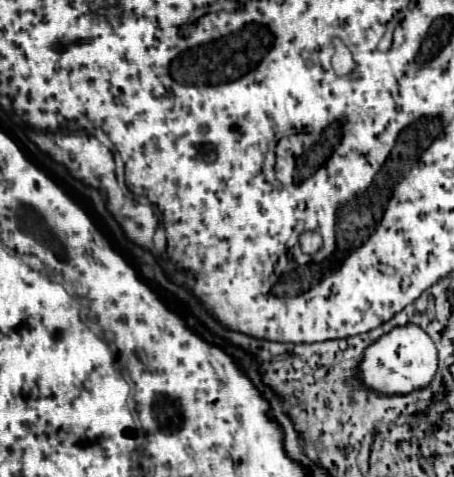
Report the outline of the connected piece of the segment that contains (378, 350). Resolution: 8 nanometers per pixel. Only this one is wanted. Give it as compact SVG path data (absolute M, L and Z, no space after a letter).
M417 324L395 326L391 332L383 334L377 342L365 348L363 358L357 364L357 384L383 396L407 396L431 384L437 374L437 362L437 348L425 330L421 330Z

